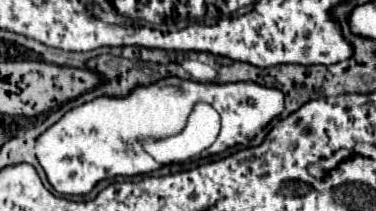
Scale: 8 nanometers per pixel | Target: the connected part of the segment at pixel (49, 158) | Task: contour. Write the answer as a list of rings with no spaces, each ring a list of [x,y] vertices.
[[[177,76],[161,78],[149,86],[135,86],[127,96],[111,98],[111,96],[99,96],[91,102],[85,102],[73,110],[69,110],[59,122],[55,122],[51,128],[47,128],[35,142],[35,156],[39,164],[43,166],[49,184],[59,194],[89,194],[93,186],[101,180],[115,178],[115,176],[134,177],[139,174],[149,174],[161,167],[145,150],[139,146],[139,138],[165,138],[171,134],[177,134],[185,118],[189,116],[189,110],[193,102],[209,102],[219,114],[221,114],[221,134],[219,138],[203,152],[203,156],[219,154],[231,146],[237,144],[249,144],[249,140],[255,138],[275,116],[283,112],[283,94],[277,88],[267,88],[255,82],[231,82],[231,84],[217,84],[217,82],[193,82],[183,80]]]

